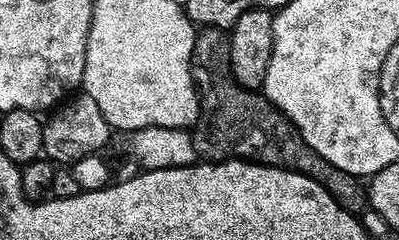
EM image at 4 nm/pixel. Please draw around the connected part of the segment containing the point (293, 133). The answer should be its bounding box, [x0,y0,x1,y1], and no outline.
[190,27,366,212]

